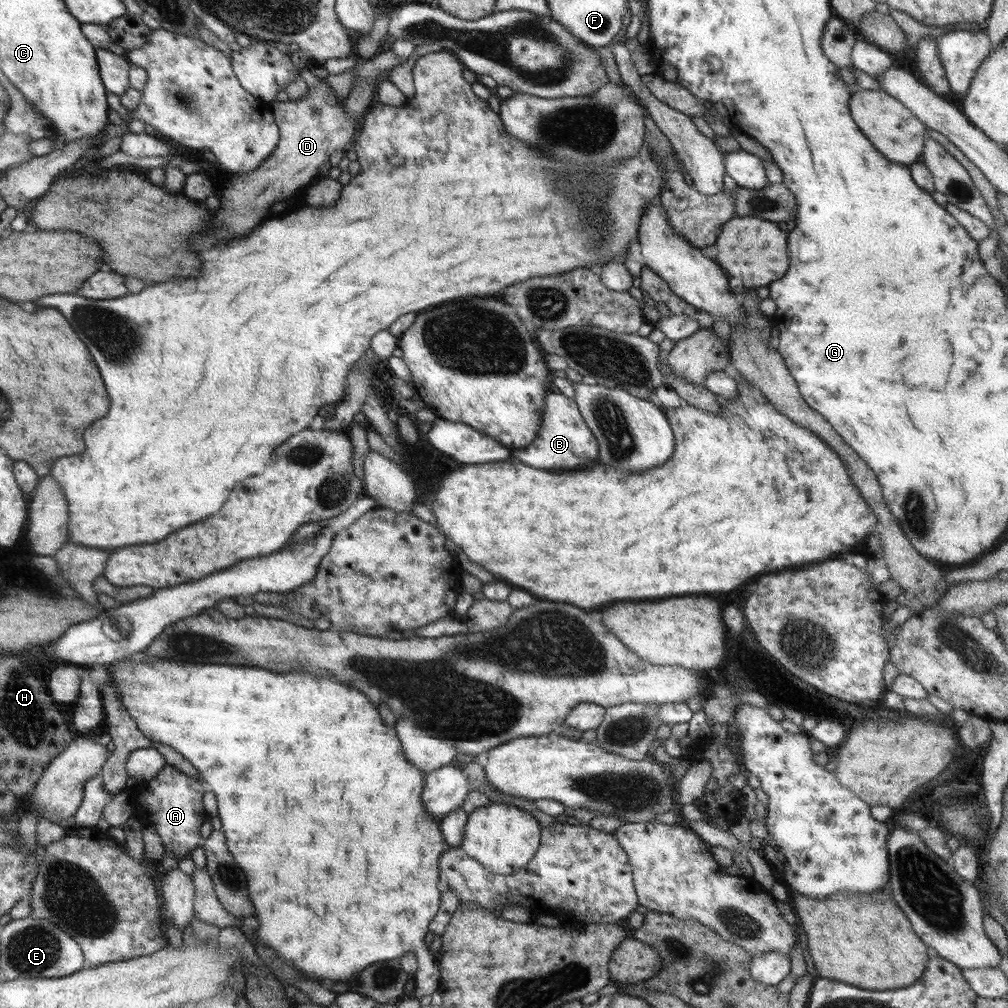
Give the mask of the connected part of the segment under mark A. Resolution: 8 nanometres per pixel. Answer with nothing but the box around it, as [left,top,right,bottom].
[131,764,206,862]

